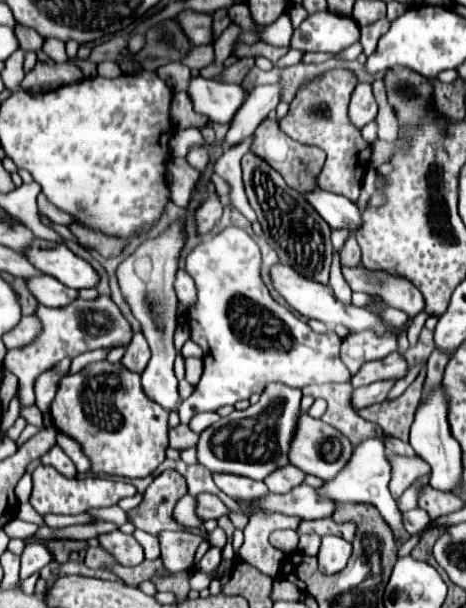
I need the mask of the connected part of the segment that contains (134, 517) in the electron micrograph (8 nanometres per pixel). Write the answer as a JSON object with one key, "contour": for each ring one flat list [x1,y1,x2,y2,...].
{"contour":[[162,471,148,485,144,501,136,509,128,511,128,521,136,529,142,529,154,537,162,531,188,531,188,527,174,519,174,507,186,493,186,479,178,471]]}

